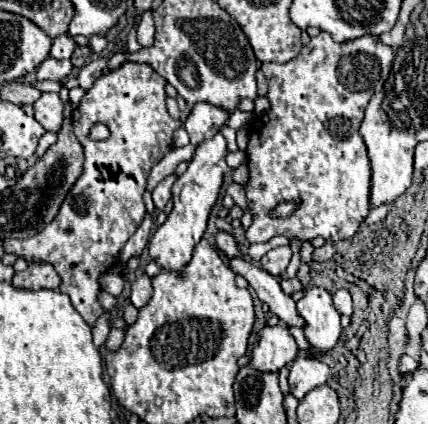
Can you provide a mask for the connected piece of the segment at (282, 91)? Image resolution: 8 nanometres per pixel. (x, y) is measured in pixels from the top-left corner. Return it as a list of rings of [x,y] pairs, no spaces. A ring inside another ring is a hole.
[[[320,31],[312,37],[308,45],[302,47],[300,55],[288,63],[262,63],[262,71],[268,79],[268,99],[272,109],[254,121],[254,129],[248,141],[248,169],[250,179],[246,183],[248,207],[254,213],[252,225],[246,229],[246,239],[250,243],[270,241],[274,235],[286,235],[288,239],[298,237],[310,241],[314,237],[324,237],[328,243],[348,239],[356,233],[358,225],[364,221],[370,203],[370,181],[372,169],[368,161],[368,151],[358,133],[364,109],[372,95],[384,87],[394,61],[392,47],[384,45],[376,35],[364,35],[354,41],[336,43],[330,33]],[[286,199],[302,199],[300,207],[288,219],[270,219],[268,211]]]

